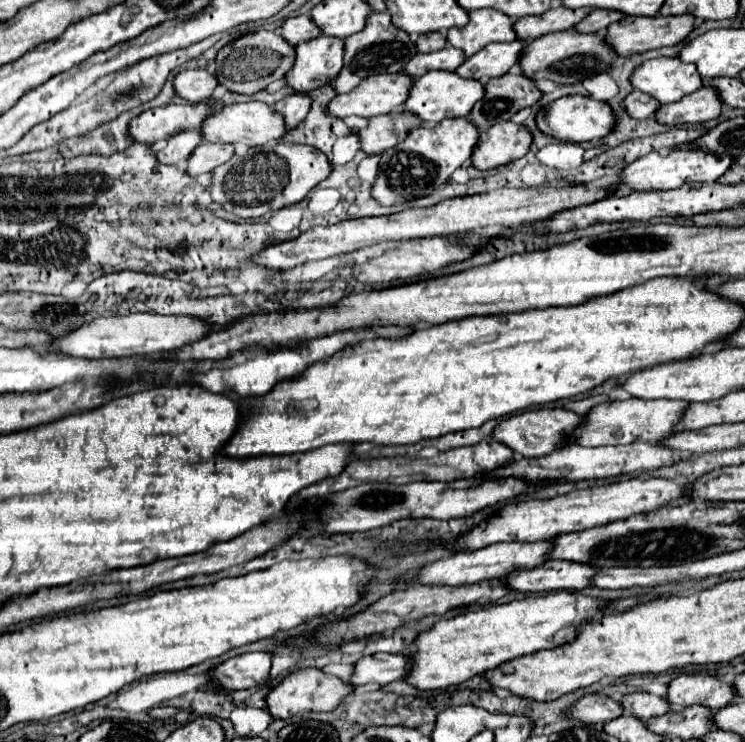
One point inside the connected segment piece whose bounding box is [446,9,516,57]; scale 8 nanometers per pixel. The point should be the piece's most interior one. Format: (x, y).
(485, 26)

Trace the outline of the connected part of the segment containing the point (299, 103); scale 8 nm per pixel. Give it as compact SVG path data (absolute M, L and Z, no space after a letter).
M294 93L294 95L288 95L282 101L274 103L272 109L284 117L286 129L294 129L298 123L302 123L306 113L310 111L310 99L306 95Z

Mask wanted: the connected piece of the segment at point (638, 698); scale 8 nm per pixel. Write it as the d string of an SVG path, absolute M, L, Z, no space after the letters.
M634 691L630 695L624 695L620 705L628 711L628 707L632 709L634 717L640 717L642 721L648 721L648 717L658 717L658 713L666 713L668 701L664 701L664 697L656 697L650 693L642 693L642 691Z

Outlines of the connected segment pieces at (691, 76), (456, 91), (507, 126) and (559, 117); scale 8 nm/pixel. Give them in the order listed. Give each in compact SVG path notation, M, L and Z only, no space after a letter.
M660 57L644 61L632 75L634 89L648 93L658 103L674 103L684 95L702 87L702 79L696 73L696 65L676 61L676 57Z
M432 71L412 81L408 99L404 101L402 109L414 113L424 125L438 125L446 117L466 117L480 97L484 97L484 85L480 81L462 79L454 71L444 71L444 73Z
M512 121L496 123L492 129L480 133L472 153L472 165L480 171L496 169L524 157L530 149L532 135L526 127Z
M584 95L560 97L536 113L536 125L544 135L550 135L554 139L568 141L568 143L602 139L608 135L608 131L612 131L614 121L616 119L612 117L612 113L604 101L594 101L594 99L584 97Z

